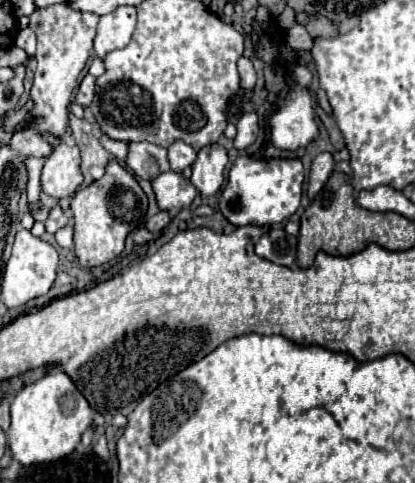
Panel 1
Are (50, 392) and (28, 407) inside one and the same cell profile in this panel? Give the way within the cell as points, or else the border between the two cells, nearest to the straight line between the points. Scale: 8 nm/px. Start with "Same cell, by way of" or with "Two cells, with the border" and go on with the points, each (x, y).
Same cell, by way of (41, 390)

